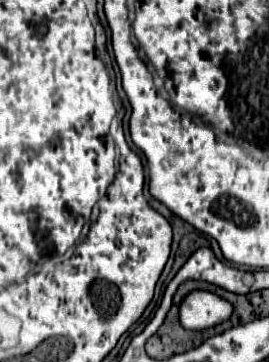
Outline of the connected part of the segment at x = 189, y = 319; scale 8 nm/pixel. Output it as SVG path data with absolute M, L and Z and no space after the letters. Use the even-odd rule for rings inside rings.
M191 290L179 306L179 322L185 330L207 330L233 316L233 304L209 290Z

